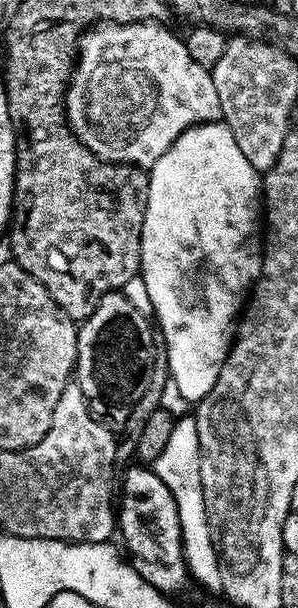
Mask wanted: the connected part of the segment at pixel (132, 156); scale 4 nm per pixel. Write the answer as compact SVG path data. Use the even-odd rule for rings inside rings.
M102 22L90 27L79 41L75 52L77 65L63 99L63 116L68 131L78 142L107 164L131 164L148 170L187 129L221 120L219 94L215 94L212 71L199 66L199 62L187 54L184 39L168 32L165 26L161 22Z

